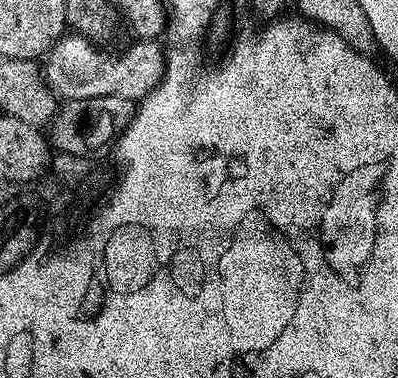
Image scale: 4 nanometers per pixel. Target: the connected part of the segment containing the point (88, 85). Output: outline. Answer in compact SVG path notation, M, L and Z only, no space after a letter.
M72 31L62 35L43 57L43 76L49 90L65 101L119 95L137 103L146 97L165 73L163 49L156 40L132 42L122 53L108 53L88 37Z

